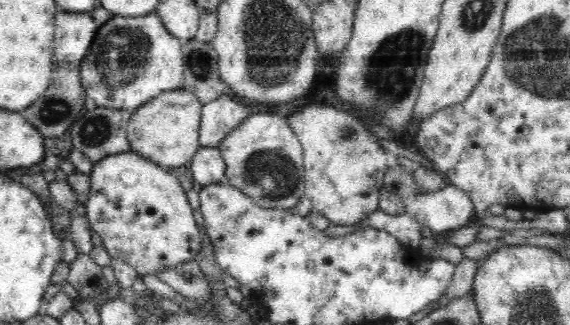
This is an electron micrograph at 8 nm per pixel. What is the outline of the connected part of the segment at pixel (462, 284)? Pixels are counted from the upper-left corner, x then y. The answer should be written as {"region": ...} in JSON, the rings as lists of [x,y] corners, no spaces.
{"region":[[[464,258],[455,267],[447,290],[437,300],[437,309],[447,306],[449,301],[471,294],[474,288],[474,276],[481,262]]]}

